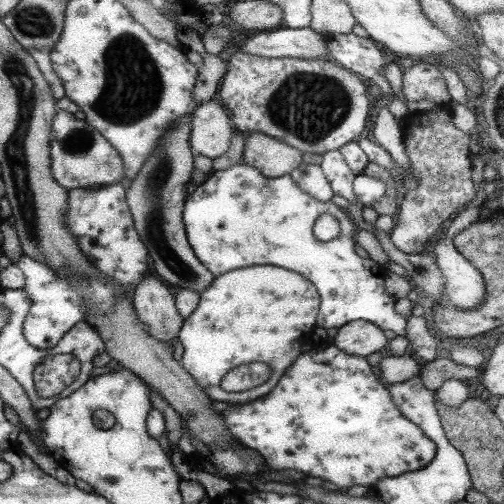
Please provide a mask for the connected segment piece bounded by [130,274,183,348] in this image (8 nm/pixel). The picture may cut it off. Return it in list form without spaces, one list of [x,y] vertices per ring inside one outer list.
[[[146,274],[131,290],[130,297],[137,319],[147,328],[149,336],[172,348],[183,319],[177,313],[171,291]]]

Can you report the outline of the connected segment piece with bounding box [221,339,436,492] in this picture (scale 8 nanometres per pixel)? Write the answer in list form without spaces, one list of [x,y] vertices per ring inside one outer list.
[[[327,339],[326,344],[323,344],[319,350],[311,350],[311,352],[305,352],[301,354],[293,366],[285,372],[285,376],[279,379],[277,385],[273,390],[270,390],[264,396],[259,399],[250,402],[249,404],[241,404],[237,407],[231,407],[227,411],[221,411],[223,420],[227,425],[227,430],[236,438],[236,440],[247,449],[253,449],[262,456],[262,460],[268,464],[268,468],[272,470],[298,470],[303,472],[306,476],[317,476],[322,480],[327,481],[328,484],[335,484],[336,488],[341,491],[345,491],[351,486],[358,484],[359,486],[365,486],[369,490],[372,490],[374,482],[381,477],[396,477],[404,472],[411,472],[423,468],[427,463],[431,462],[436,452],[435,444],[431,443],[431,440],[427,438],[410,420],[407,420],[404,416],[401,416],[397,407],[391,402],[391,397],[387,392],[386,385],[381,384],[378,378],[371,371],[370,364],[362,356],[355,356],[351,354],[345,354],[339,349],[333,346],[333,342]]]

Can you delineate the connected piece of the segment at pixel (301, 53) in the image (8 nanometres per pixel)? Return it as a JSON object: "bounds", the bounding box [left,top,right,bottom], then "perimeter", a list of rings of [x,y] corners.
{"bounds":[231,27,328,60],"perimeter":[[[303,27],[298,29],[292,28],[277,28],[277,30],[271,30],[271,32],[261,32],[261,34],[257,34],[257,36],[253,36],[253,38],[245,38],[246,41],[240,47],[231,49],[236,49],[237,51],[241,51],[242,53],[247,53],[248,55],[255,56],[264,56],[267,58],[320,58],[321,60],[328,60],[328,52],[327,45],[324,39],[324,35],[317,34],[311,30],[311,27]]]}

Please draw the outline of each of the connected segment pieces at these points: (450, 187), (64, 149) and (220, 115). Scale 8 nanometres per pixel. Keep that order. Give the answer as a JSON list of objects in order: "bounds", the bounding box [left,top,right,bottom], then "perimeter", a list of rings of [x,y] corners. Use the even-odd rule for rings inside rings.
[{"bounds":[388,103,476,254],"perimeter":[[[448,103],[433,108],[423,107],[415,114],[407,113],[403,120],[401,132],[409,159],[408,173],[417,179],[417,186],[403,195],[396,212],[397,222],[388,237],[399,252],[419,254],[425,250],[439,226],[475,202],[476,194],[470,177],[474,153],[470,143],[474,139],[453,126]]]},{"bounds":[49,108,125,191],"perimeter":[[[58,108],[51,123],[49,150],[53,180],[66,191],[97,189],[107,184],[117,184],[125,177],[123,161],[115,148],[84,120],[75,119],[69,112]]]},{"bounds":[188,97,236,159],"perimeter":[[[215,97],[197,105],[194,109],[190,117],[188,138],[189,148],[194,155],[200,154],[205,156],[205,158],[212,159],[221,156],[229,148],[231,137],[236,130],[231,127],[232,122],[223,107],[217,97]]]}]

